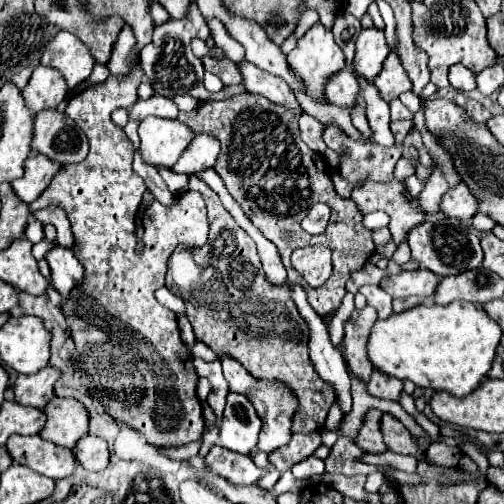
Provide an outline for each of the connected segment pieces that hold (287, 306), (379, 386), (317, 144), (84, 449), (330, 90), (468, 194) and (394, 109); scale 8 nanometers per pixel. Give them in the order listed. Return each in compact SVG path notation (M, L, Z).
M190 175L188 191L202 193L206 207L208 207L208 221L210 221L210 235L208 243L196 249L178 249L170 257L166 287L184 299L186 315L194 327L196 339L206 343L214 353L226 353L238 359L254 377L258 379L278 379L290 385L300 401L296 415L294 415L294 433L312 433L324 427L328 409L334 401L332 385L324 385L316 369L312 369L312 359L308 357L308 325L300 317L296 303L292 301L292 287L272 285L262 271L262 263L256 251L256 243L248 237L248 233L234 221L234 217L224 209L218 195L204 183L202 177Z
M374 369L370 381L368 381L368 391L374 395L374 397L382 397L382 399L394 399L398 401L398 395L402 391L402 381L392 377L392 375L386 375L378 369Z
M305 112L299 118L299 131L302 140L316 153L323 154L327 150L322 140L324 125L312 115Z
M94 435L82 437L74 447L74 455L78 463L84 465L88 471L102 471L108 467L110 461L108 443L102 437L94 437Z
M348 67L340 69L340 73L336 73L336 77L328 79L326 95L332 105L338 105L338 107L344 105L346 109L350 109L356 103L358 93L360 93L360 85Z
M458 183L456 187L448 189L448 193L442 197L440 211L448 217L456 217L464 223L470 223L472 217L478 213L476 205L478 201L476 197L472 197L472 191L468 191L468 185Z
M394 99L390 101L390 115L392 115L392 121L400 121L400 119L412 119L414 115L400 103L400 99Z

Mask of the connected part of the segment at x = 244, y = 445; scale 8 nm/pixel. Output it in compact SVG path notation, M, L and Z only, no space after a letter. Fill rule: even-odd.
M230 391L220 421L220 445L236 453L250 453L258 443L262 421L246 395Z

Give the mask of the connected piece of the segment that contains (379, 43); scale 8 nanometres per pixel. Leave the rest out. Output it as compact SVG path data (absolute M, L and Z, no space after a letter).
M376 27L362 29L356 39L356 57L354 57L356 71L364 75L368 81L372 81L380 73L382 63L390 51L392 49L386 43L386 35L382 29Z

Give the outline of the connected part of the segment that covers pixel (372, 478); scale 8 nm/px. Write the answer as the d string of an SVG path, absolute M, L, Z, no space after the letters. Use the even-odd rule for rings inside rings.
M382 473L370 474L367 476L365 490L369 493L378 493L378 490L384 481L385 477Z

